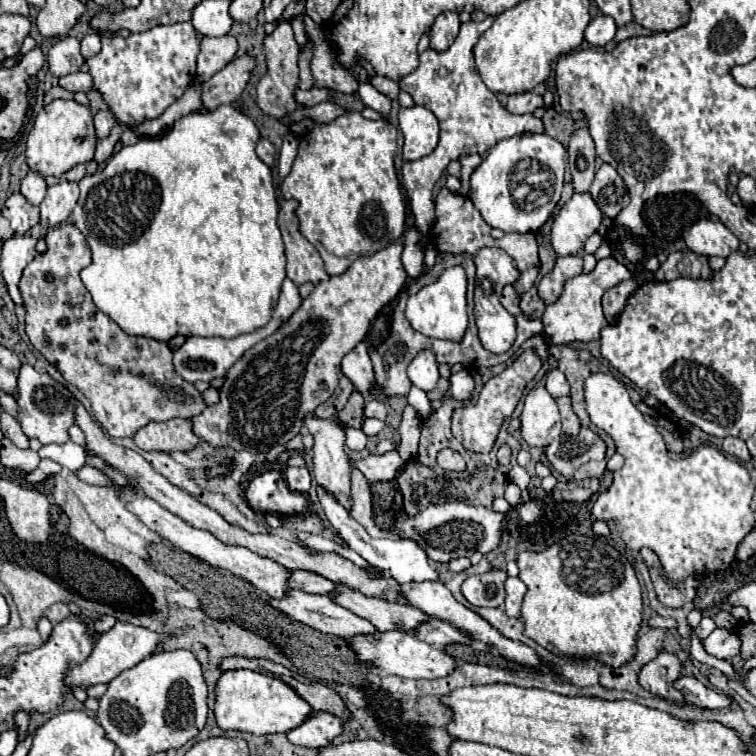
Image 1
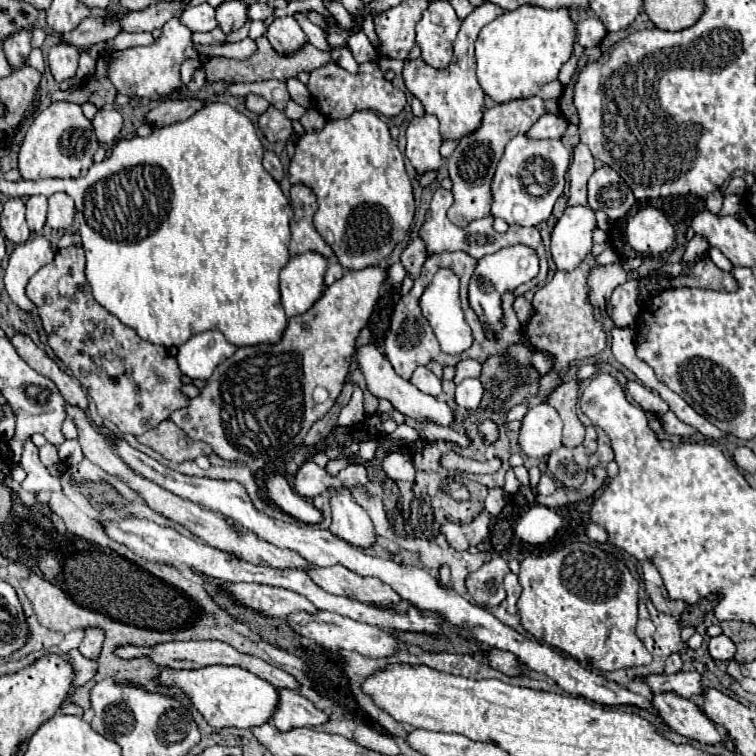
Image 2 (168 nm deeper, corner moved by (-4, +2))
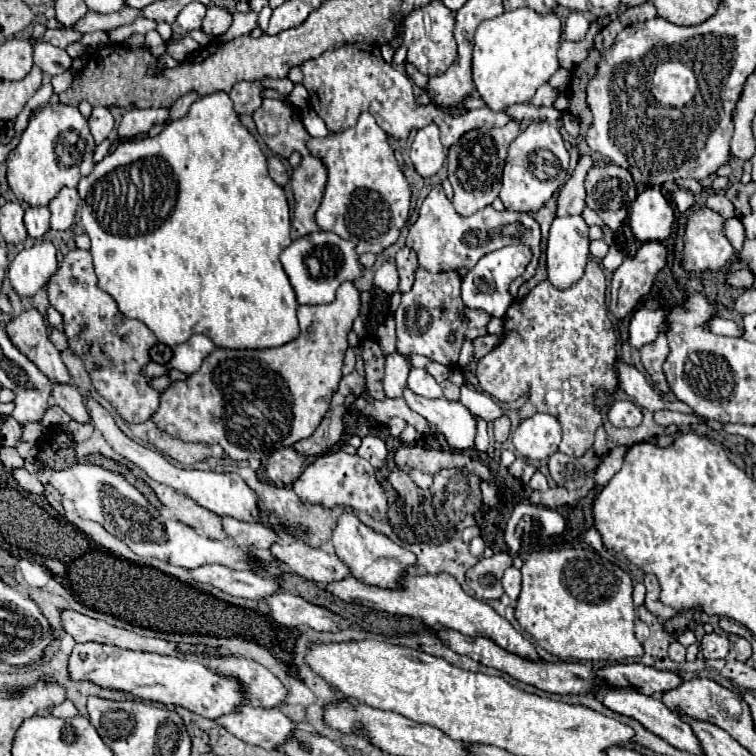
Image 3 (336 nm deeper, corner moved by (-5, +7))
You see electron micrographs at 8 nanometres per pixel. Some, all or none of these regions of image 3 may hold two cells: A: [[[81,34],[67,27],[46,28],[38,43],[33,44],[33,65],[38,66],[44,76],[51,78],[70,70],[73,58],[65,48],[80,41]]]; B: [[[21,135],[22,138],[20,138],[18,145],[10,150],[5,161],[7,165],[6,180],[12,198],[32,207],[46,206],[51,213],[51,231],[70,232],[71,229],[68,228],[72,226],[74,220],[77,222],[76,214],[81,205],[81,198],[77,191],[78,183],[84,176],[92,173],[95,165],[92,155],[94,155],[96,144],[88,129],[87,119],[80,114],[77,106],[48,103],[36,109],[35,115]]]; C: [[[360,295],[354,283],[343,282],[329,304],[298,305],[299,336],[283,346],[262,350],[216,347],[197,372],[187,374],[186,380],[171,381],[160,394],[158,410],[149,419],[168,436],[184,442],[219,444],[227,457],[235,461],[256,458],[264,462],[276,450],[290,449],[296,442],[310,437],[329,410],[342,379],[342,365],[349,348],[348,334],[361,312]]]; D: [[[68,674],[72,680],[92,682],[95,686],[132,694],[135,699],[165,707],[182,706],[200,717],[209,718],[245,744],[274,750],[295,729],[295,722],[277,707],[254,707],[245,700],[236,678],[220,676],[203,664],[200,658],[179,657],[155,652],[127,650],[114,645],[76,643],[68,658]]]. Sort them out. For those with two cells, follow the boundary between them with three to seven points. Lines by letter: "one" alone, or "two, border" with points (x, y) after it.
A: two, border (38, 43), (46, 41), (64, 49)
B: two, border (76, 188), (65, 186), (47, 206)
C: one
D: two, border (246, 703), (242, 703), (232, 711), (219, 715), (213, 720)

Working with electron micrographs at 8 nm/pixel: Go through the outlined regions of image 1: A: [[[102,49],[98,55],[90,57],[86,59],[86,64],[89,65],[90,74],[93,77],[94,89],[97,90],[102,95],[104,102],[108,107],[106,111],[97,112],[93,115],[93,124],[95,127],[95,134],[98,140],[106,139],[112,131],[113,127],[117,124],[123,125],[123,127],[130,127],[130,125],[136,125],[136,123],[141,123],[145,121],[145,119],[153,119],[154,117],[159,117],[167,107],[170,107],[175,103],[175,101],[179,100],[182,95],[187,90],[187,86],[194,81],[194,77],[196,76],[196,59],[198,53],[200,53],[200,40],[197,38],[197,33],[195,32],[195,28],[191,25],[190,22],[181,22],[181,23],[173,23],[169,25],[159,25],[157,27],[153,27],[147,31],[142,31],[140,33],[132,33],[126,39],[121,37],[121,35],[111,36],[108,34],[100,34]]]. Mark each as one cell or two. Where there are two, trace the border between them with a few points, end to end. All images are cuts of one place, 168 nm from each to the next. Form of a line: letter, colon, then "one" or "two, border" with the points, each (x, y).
A: one

